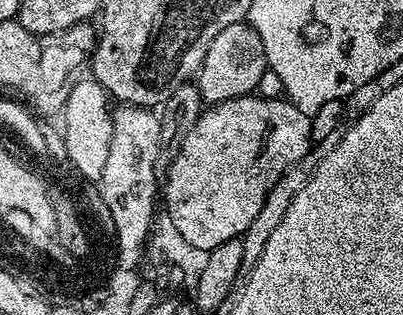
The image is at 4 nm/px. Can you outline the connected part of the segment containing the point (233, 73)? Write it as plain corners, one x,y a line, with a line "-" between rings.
243,20
236,24
228,24
224,32
219,32
216,40
208,44
208,52
202,61
202,68
196,75
196,85
202,89
202,101
206,104
243,98
246,94
253,94
260,84
260,76
268,69
266,64
266,53
264,52
264,40
260,38
260,32
249,21

